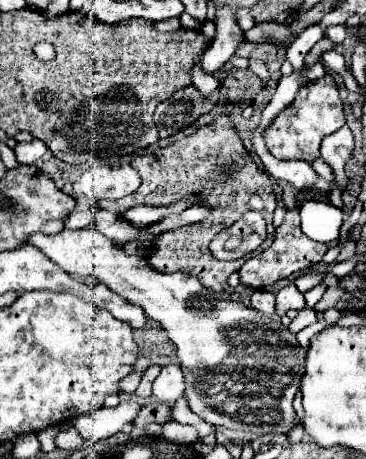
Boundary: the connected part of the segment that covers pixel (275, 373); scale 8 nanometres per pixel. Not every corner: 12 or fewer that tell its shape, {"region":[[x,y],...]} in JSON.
{"region":[[89,225],[25,241],[145,309],[191,411],[287,435],[305,351],[277,315]]}

